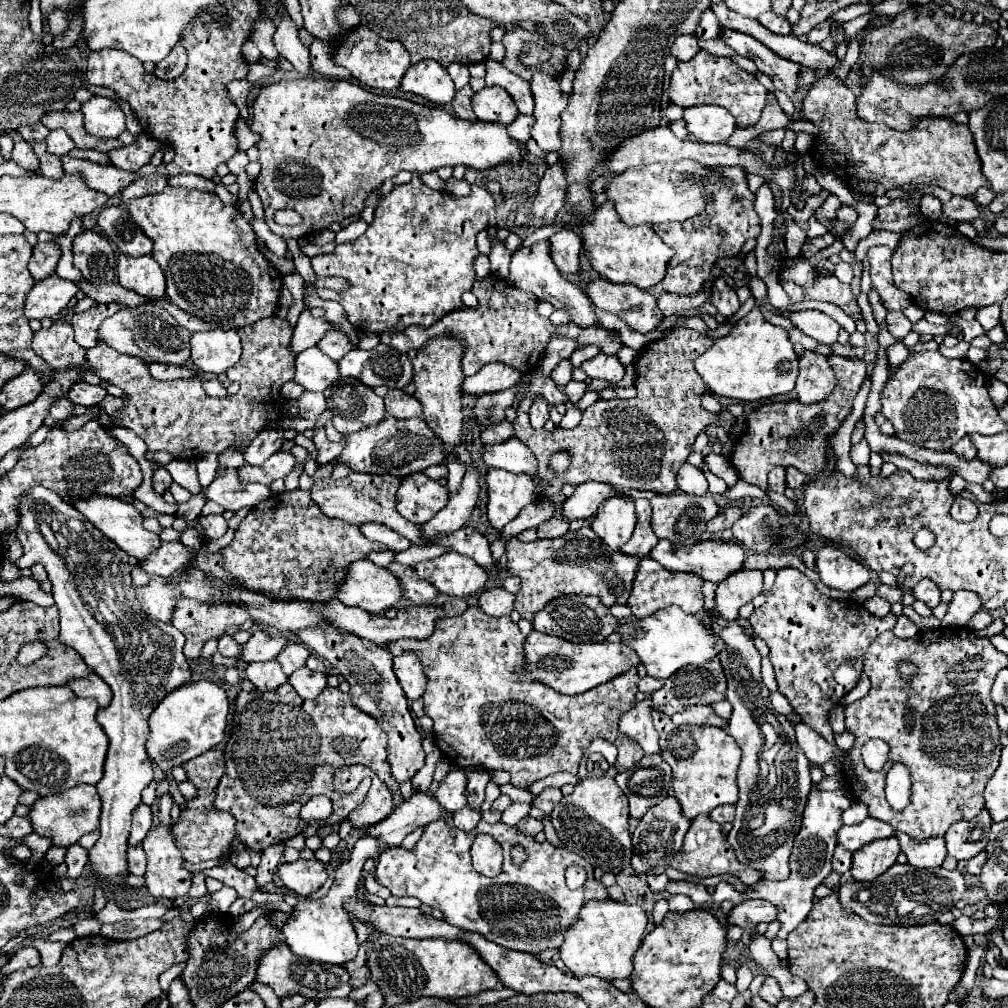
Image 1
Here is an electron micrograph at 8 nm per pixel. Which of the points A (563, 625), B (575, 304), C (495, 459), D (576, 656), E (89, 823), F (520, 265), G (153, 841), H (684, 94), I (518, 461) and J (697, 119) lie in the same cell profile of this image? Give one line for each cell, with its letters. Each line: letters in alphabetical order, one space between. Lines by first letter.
A
B F
C I
D
E
G
H
J

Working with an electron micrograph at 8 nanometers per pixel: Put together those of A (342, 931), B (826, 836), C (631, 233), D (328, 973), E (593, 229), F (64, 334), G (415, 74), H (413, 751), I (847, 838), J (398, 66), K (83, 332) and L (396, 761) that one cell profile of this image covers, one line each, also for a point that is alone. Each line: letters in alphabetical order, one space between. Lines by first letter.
A
B
C E
D
F
G
H L
I
J
K

